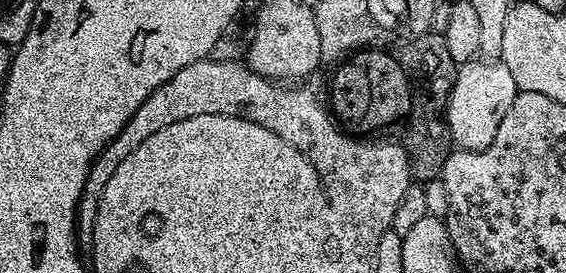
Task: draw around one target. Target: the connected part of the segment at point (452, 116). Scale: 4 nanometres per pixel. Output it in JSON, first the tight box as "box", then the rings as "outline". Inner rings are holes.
{"box":[443,58,518,152],"outline":[[[477,58],[459,65],[454,72],[455,80],[449,92],[443,117],[447,121],[451,143],[465,152],[481,152],[494,142],[506,110],[514,102],[518,91],[510,70],[499,59]]]}

